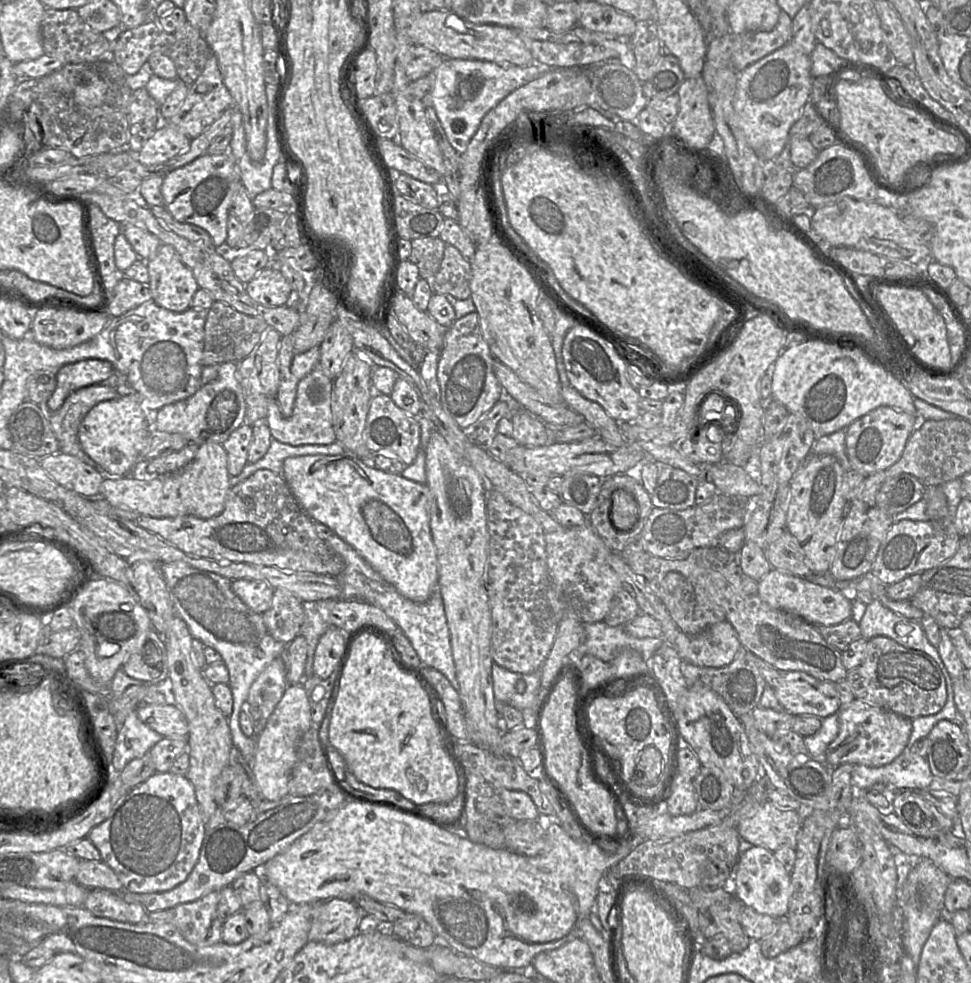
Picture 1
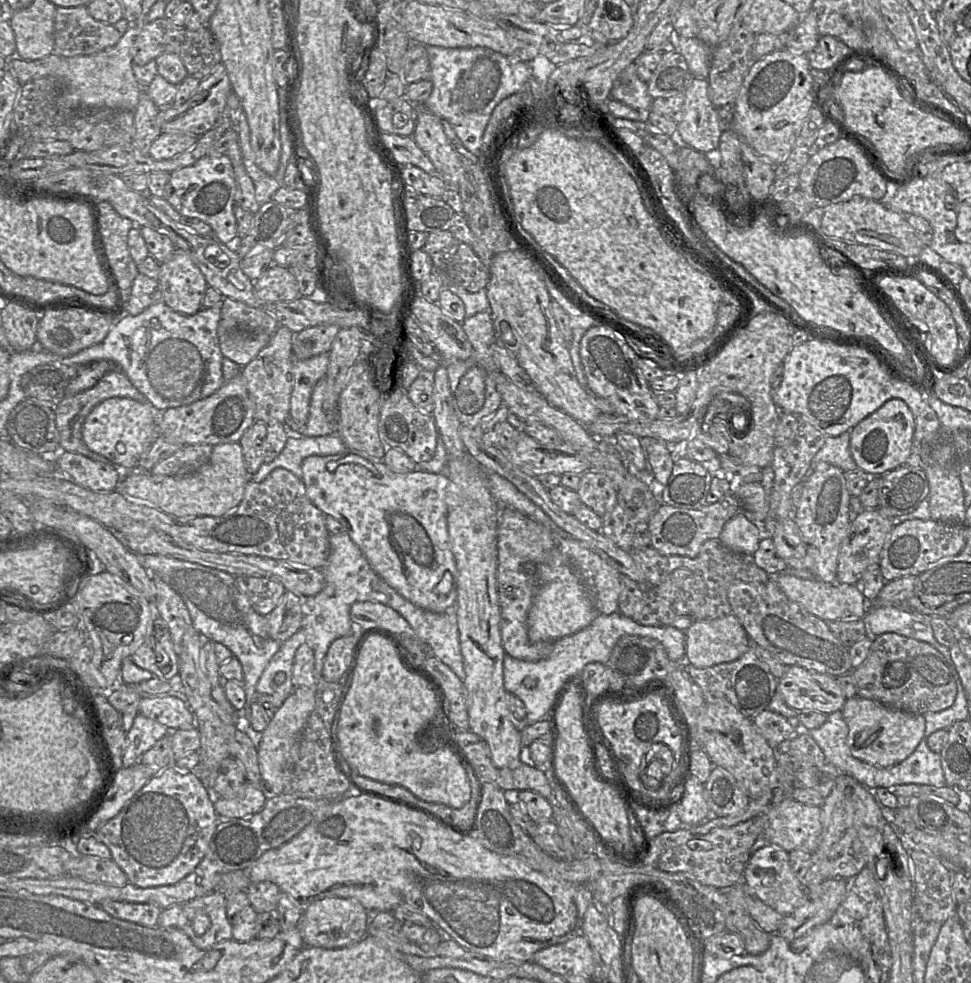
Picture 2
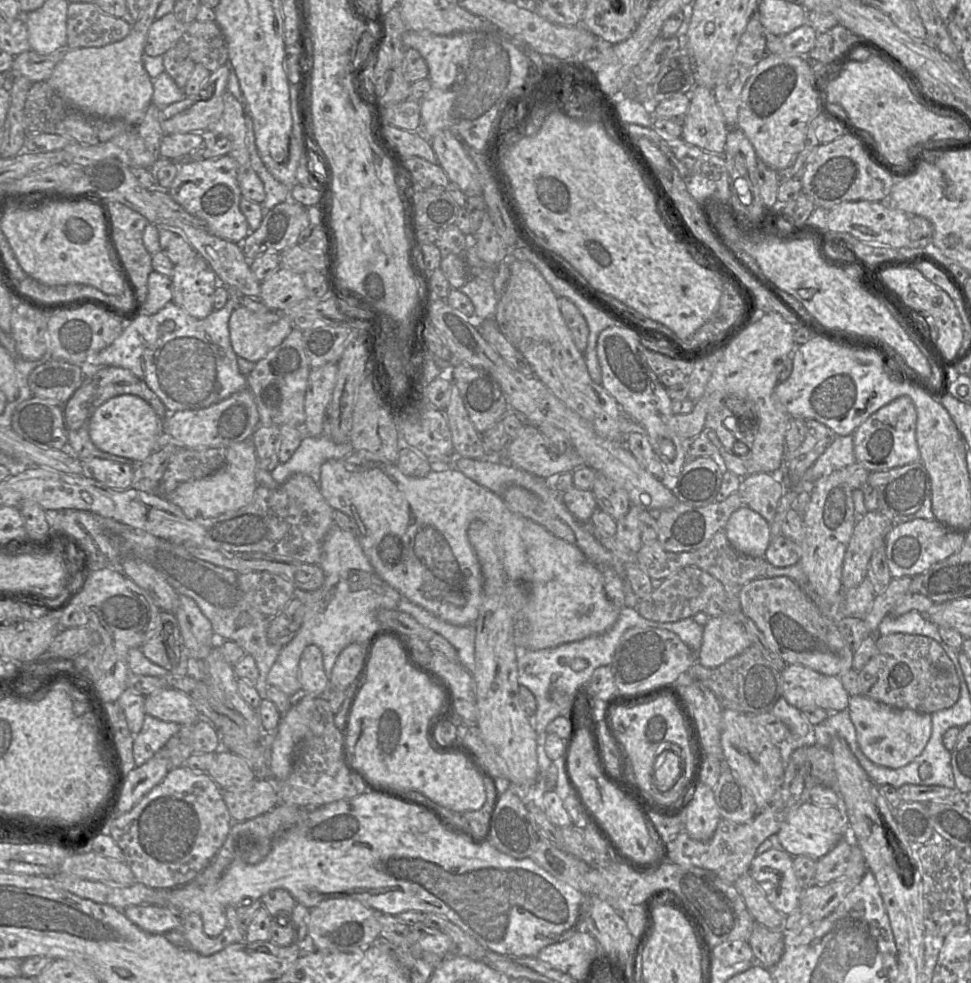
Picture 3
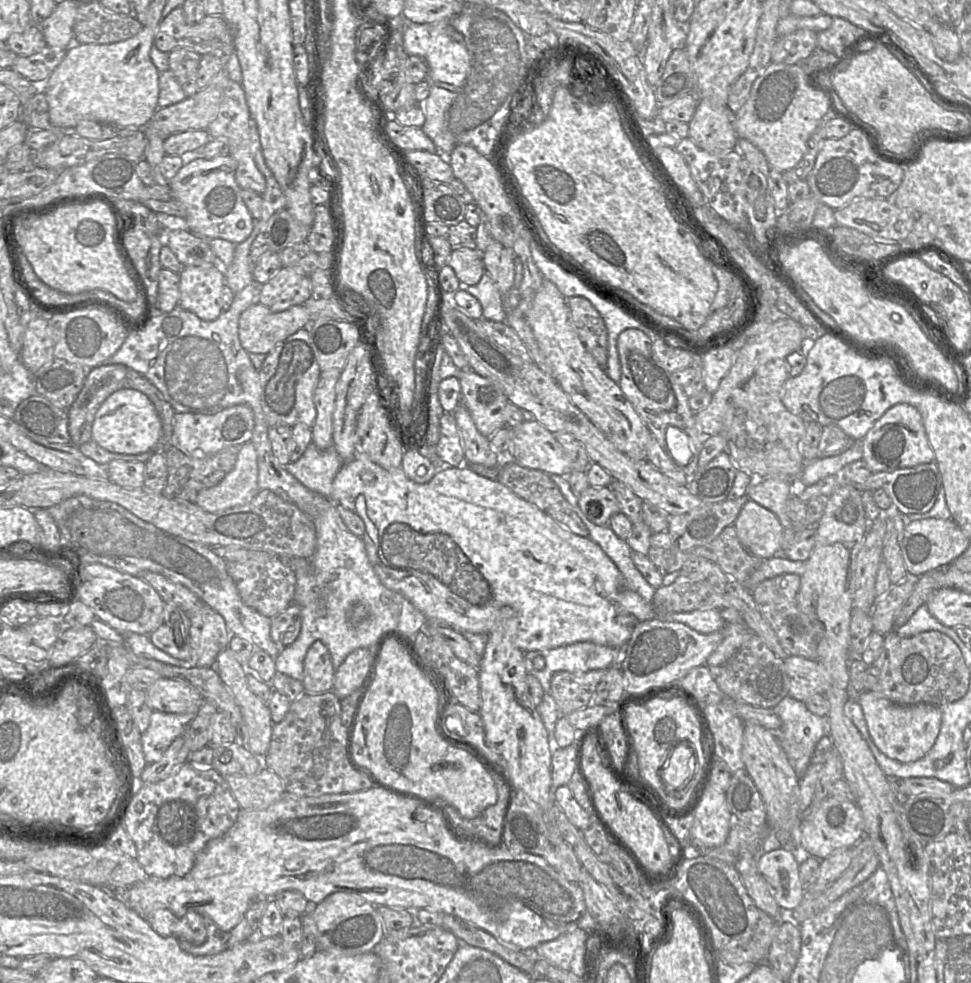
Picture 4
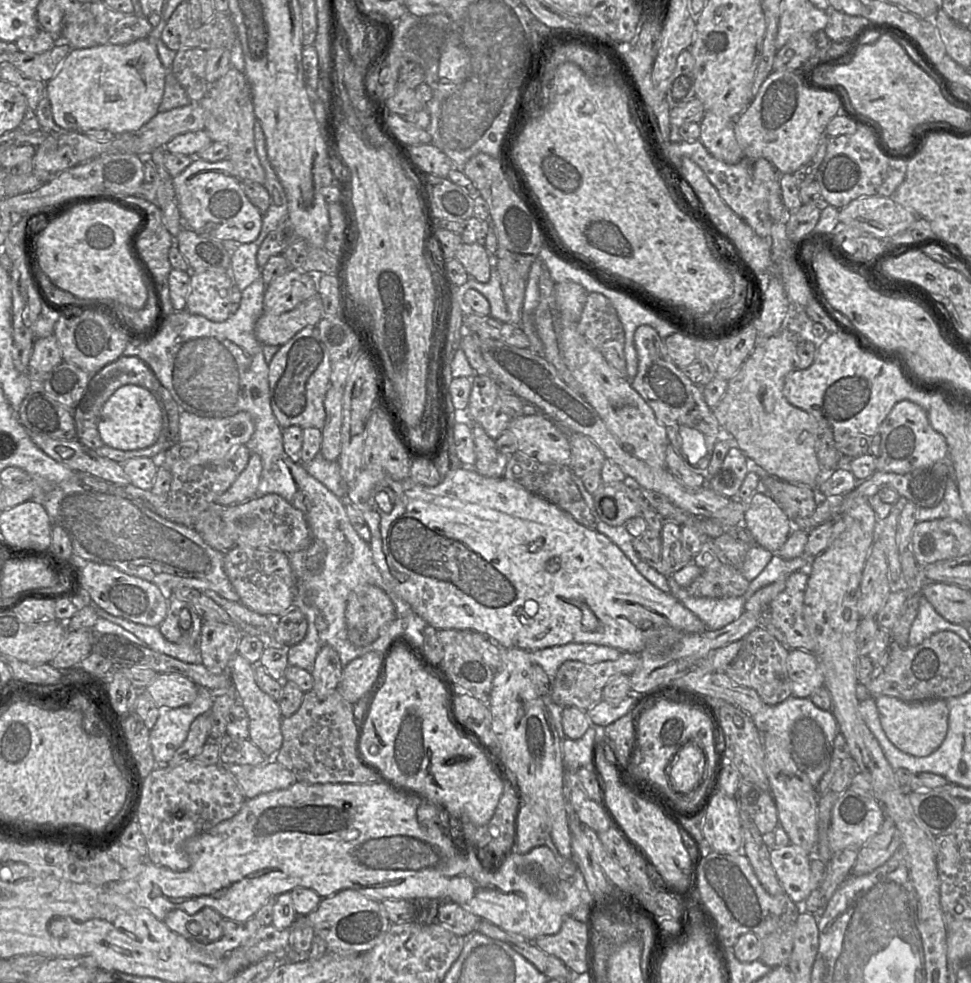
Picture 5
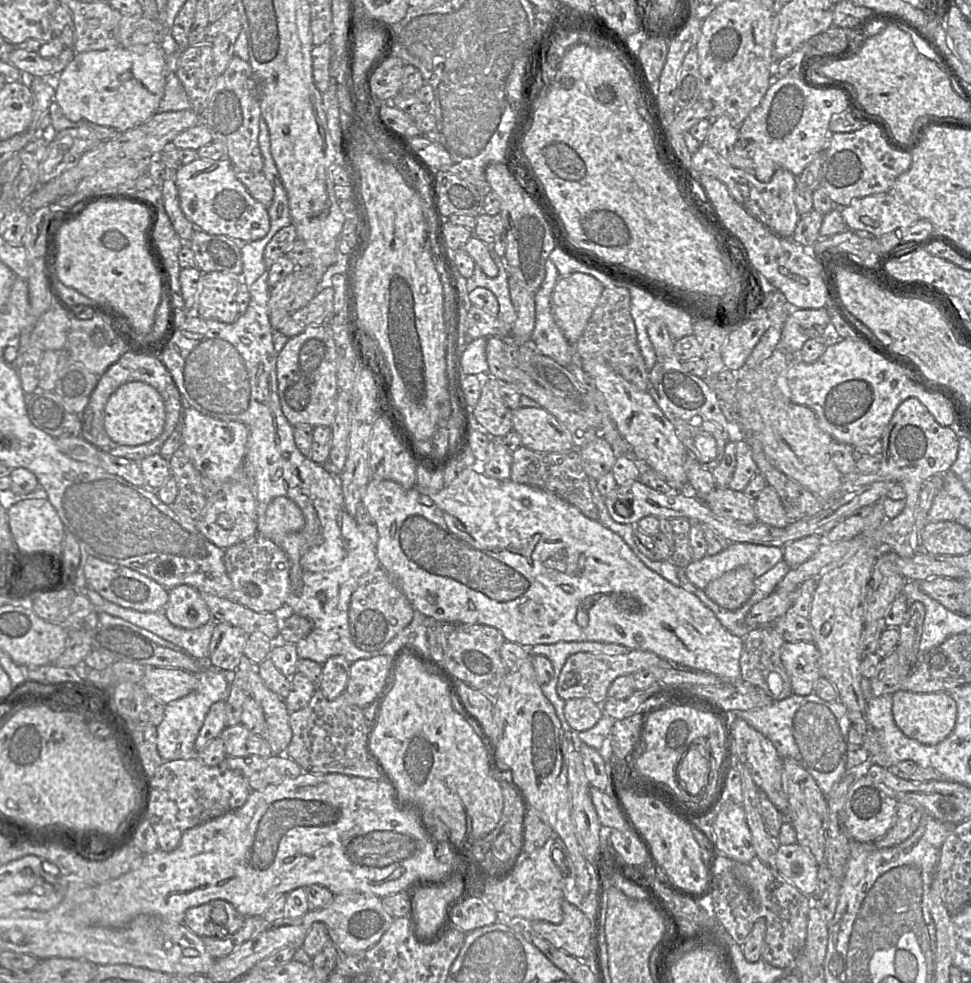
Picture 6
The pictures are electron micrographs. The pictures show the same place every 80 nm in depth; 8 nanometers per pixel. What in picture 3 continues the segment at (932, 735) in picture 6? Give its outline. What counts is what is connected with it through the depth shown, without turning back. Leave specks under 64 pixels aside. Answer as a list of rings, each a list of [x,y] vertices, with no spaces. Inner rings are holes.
[[[861,694],[850,697],[847,710],[861,752],[880,766],[901,768],[907,765],[922,753],[931,737],[931,714],[893,708]]]

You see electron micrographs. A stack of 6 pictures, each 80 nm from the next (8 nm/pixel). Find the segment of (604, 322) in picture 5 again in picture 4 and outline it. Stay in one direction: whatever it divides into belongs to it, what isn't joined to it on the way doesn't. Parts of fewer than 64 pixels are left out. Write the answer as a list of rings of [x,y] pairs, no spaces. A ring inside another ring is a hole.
[[[584,297],[566,298],[571,311],[571,319],[580,340],[592,353],[597,362],[604,367],[608,360],[608,333],[600,313]]]

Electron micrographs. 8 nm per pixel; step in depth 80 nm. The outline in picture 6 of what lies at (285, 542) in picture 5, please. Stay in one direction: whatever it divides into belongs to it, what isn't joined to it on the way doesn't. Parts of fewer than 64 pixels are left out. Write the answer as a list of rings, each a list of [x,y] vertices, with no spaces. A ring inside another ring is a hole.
[[[285,496],[274,498],[266,507],[258,503],[257,533],[266,538],[298,532],[304,525],[301,509]]]

